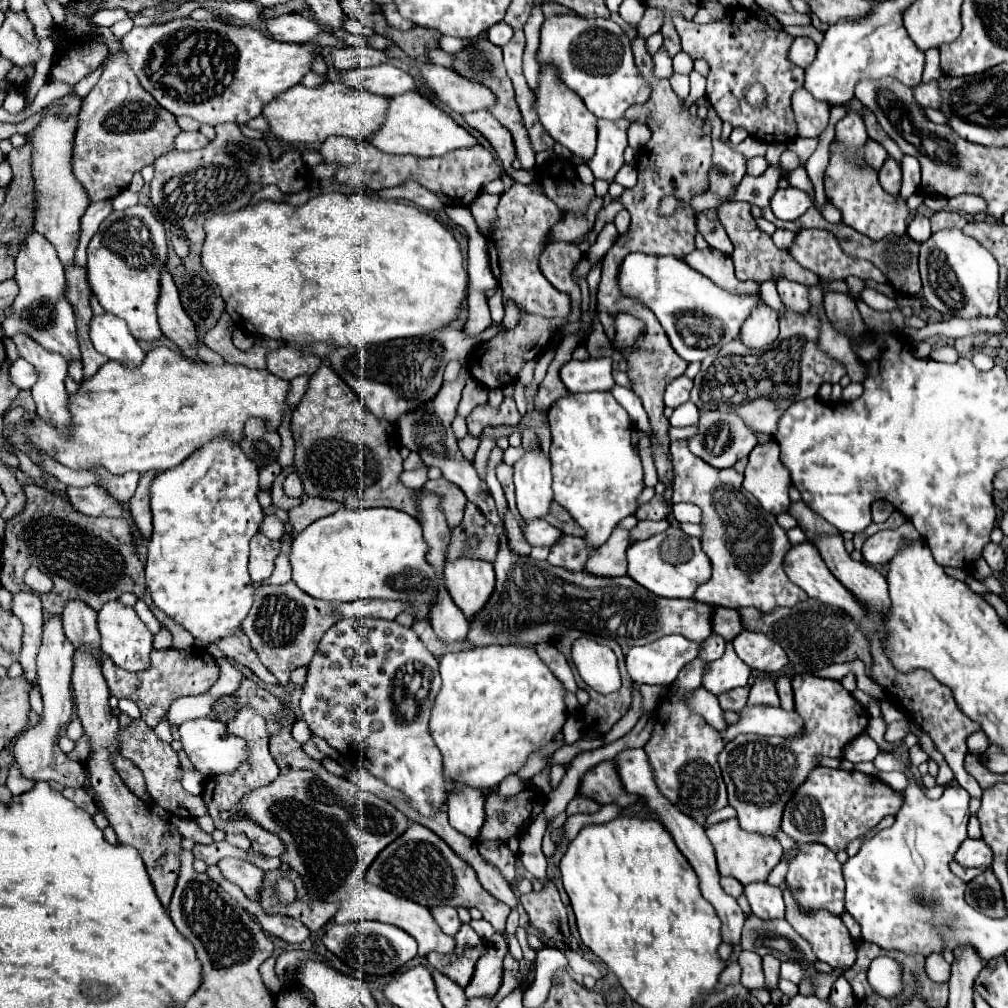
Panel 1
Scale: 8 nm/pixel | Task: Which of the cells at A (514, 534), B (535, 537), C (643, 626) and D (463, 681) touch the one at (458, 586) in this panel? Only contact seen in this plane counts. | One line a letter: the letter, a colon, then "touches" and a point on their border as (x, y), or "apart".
A: apart
B: apart
C: touches (490, 595)
D: apart

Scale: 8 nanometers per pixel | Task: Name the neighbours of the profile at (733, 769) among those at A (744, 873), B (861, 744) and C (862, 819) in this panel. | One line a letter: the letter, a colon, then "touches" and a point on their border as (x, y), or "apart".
A: touches (752, 831)
B: touches (848, 742)
C: touches (792, 795)

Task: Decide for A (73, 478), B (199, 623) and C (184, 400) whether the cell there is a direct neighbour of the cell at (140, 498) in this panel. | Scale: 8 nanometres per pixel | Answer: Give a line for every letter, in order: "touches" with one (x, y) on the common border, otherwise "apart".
A: apart
B: touches (149, 507)
C: touches (151, 470)

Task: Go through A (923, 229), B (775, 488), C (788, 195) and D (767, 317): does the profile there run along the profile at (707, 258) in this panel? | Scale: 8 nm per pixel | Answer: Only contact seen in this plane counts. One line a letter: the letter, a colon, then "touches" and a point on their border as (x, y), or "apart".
A: apart
B: apart
C: apart
D: apart

